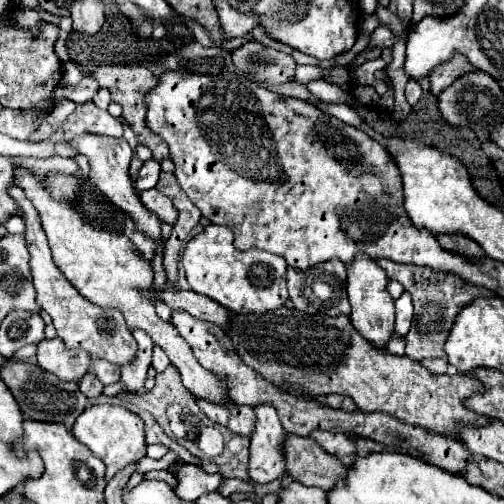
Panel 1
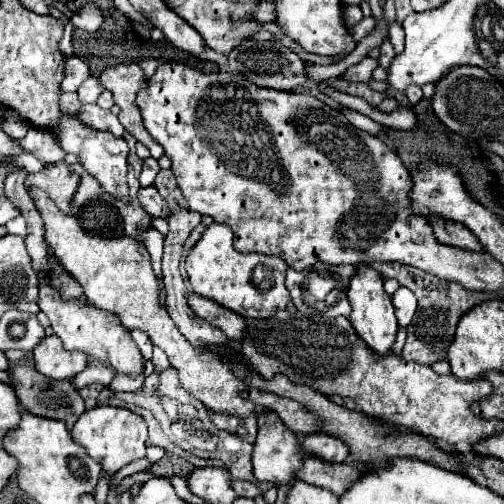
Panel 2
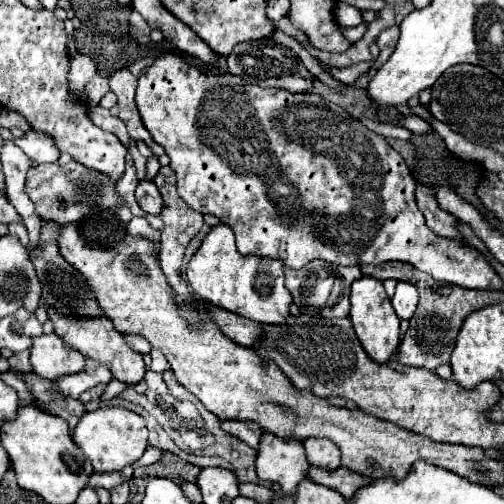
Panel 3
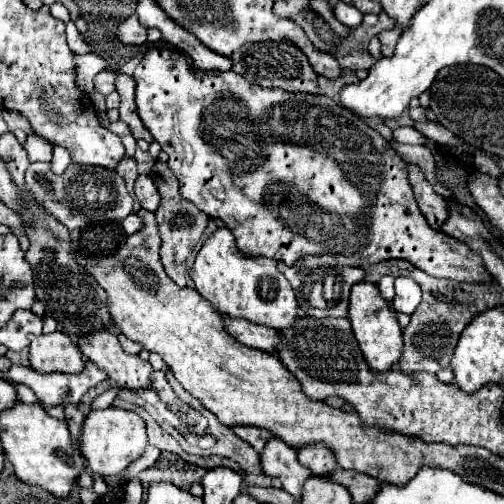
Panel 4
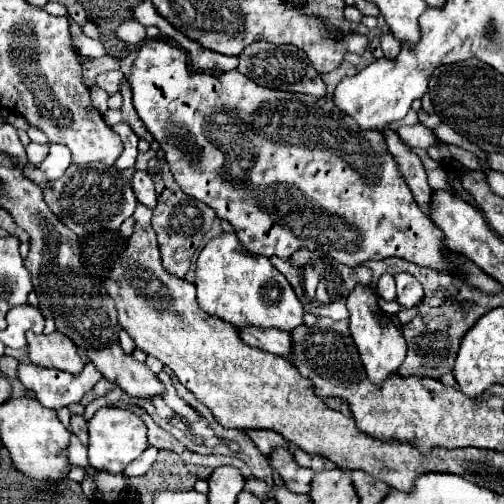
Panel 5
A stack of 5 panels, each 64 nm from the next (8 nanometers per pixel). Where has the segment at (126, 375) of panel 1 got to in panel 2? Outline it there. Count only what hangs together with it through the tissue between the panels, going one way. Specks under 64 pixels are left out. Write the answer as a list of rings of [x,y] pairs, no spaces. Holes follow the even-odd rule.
[[[140,372],[138,376],[116,376],[110,388],[114,392],[134,392],[134,390],[140,390],[142,384],[144,384],[144,372]]]

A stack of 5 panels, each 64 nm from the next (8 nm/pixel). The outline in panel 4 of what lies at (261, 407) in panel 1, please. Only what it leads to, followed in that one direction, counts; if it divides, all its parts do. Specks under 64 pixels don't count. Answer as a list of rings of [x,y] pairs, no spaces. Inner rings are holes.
[[[272,436],[260,454],[262,472],[270,478],[280,478],[282,488],[296,500],[302,496],[302,484],[312,476],[308,468],[298,462],[296,448],[284,444],[280,438]]]

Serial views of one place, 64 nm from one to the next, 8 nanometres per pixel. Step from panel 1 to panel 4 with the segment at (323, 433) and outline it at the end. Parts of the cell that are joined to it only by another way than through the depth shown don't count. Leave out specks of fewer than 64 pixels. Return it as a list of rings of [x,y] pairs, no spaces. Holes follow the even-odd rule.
[[[306,444],[298,448],[300,464],[308,466],[314,474],[330,474],[336,468],[334,454],[326,444]]]

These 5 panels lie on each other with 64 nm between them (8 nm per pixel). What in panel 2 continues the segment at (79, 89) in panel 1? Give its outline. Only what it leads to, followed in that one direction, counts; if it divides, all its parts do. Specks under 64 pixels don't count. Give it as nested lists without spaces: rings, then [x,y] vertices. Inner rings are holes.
[[[90,76],[80,84],[76,94],[78,94],[78,100],[86,104],[86,102],[96,102],[96,98],[102,94],[102,90],[104,90],[104,86],[100,84],[100,80],[96,76]]]

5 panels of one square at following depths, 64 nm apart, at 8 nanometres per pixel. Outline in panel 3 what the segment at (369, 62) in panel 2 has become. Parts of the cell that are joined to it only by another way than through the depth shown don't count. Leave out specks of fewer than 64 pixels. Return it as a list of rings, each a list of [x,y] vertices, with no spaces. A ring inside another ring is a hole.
[[[354,64],[354,66],[348,66],[348,68],[330,68],[328,70],[334,78],[338,78],[344,84],[354,84],[356,78],[360,78],[368,71],[369,69],[366,69],[366,64]]]

